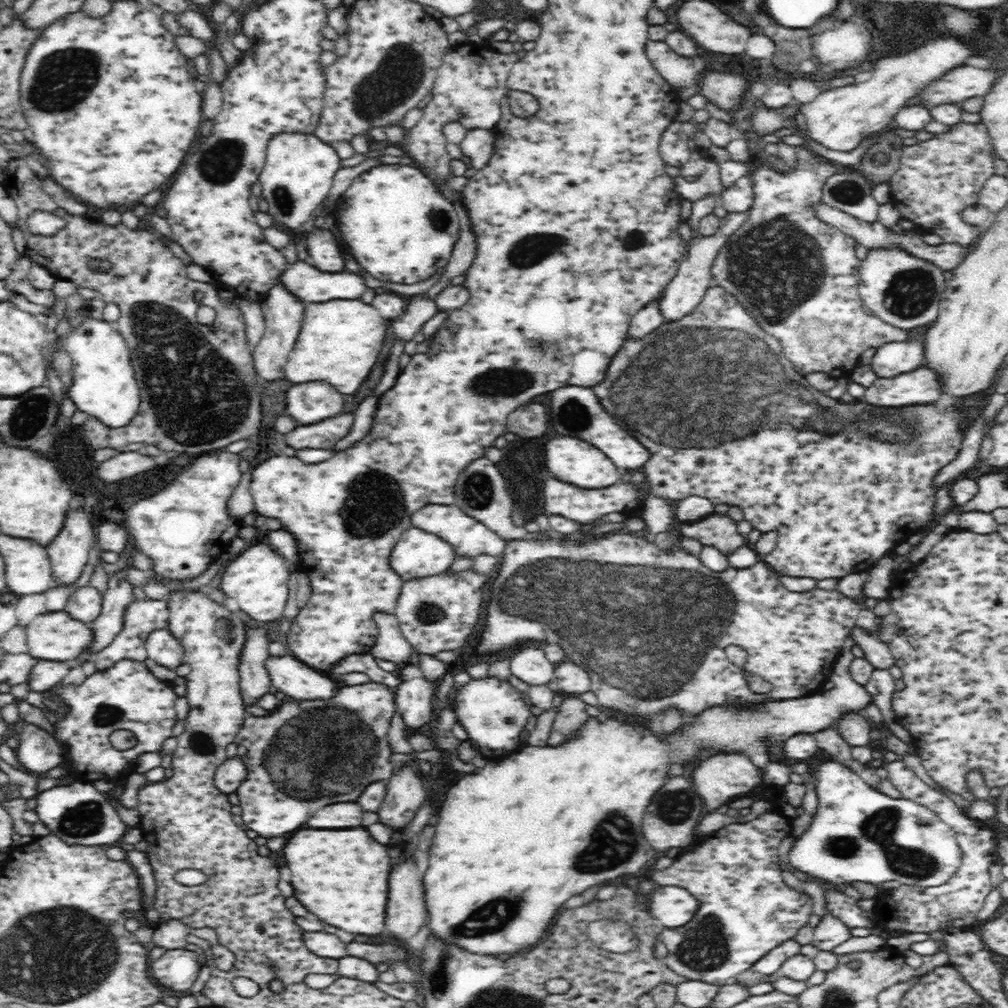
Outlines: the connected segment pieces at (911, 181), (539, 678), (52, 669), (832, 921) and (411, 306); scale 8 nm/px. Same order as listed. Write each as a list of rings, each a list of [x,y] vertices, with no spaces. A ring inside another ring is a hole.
[[[982,123],[979,124],[964,124],[955,125],[951,128],[949,133],[942,133],[940,135],[936,135],[934,139],[928,139],[918,143],[917,145],[906,145],[904,147],[904,154],[901,158],[900,170],[896,171],[896,174],[892,177],[892,180],[889,182],[890,185],[890,198],[891,204],[896,212],[899,214],[899,218],[910,220],[912,224],[914,224],[914,230],[918,230],[922,234],[936,234],[936,236],[940,236],[942,238],[942,242],[944,244],[952,244],[958,245],[962,252],[970,252],[972,248],[975,247],[975,244],[978,242],[978,239],[984,234],[986,228],[978,227],[978,226],[970,226],[970,224],[964,223],[962,220],[962,214],[964,209],[975,205],[977,203],[980,191],[984,188],[985,180],[988,180],[989,176],[994,174],[993,160],[990,157],[990,152],[992,149],[991,140],[986,131],[986,128]]]
[[[522,646],[510,654],[512,674],[528,684],[546,684],[554,678],[554,664],[538,646]]]
[[[37,660],[28,674],[29,692],[44,692],[57,688],[60,681],[69,672],[69,666],[64,662]]]
[[[827,908],[828,912],[820,917],[818,926],[813,929],[813,942],[820,951],[832,951],[851,938],[850,928],[840,920],[838,914]]]
[[[426,294],[413,295],[406,306],[406,312],[400,318],[391,320],[392,332],[396,334],[398,340],[404,342],[412,340],[423,324],[442,311],[438,303],[428,299]]]

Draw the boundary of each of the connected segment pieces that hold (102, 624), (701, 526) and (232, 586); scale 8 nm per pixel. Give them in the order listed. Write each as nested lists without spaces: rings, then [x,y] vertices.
[[[120,570],[110,576],[108,591],[102,596],[100,614],[88,624],[90,640],[83,647],[86,650],[80,656],[76,656],[74,666],[90,662],[98,654],[98,650],[104,650],[114,642],[116,635],[122,630],[124,608],[134,600],[132,586],[126,580],[122,580],[123,572]]]
[[[712,514],[698,522],[682,522],[682,534],[698,538],[706,546],[716,546],[729,554],[732,550],[744,546],[744,536],[738,532],[738,524],[726,514]]]
[[[261,539],[249,545],[249,548],[229,564],[223,574],[221,591],[228,601],[234,602],[239,610],[246,612],[252,620],[267,623],[282,619],[289,593],[290,571],[287,563],[288,561],[274,551],[267,541]]]

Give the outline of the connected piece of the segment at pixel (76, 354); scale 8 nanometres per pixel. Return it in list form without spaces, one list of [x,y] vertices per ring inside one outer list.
[[[88,319],[66,334],[62,341],[72,363],[72,380],[64,392],[65,398],[74,403],[76,410],[89,418],[96,418],[112,430],[132,423],[141,405],[141,394],[128,345],[115,326],[106,321]]]

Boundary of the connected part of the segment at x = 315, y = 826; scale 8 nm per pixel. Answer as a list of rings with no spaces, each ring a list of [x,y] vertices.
[[[330,804],[318,810],[306,824],[312,830],[344,830],[362,826],[362,806],[360,804]]]

